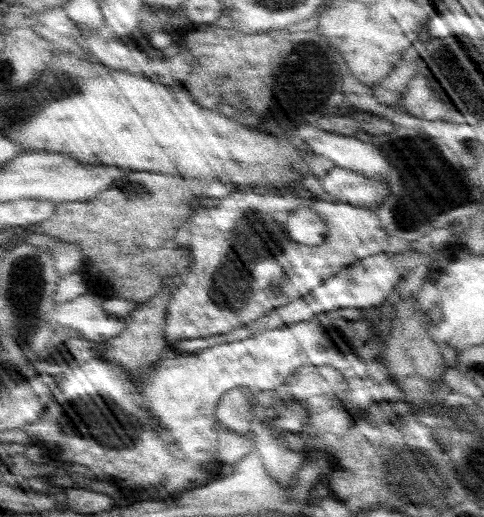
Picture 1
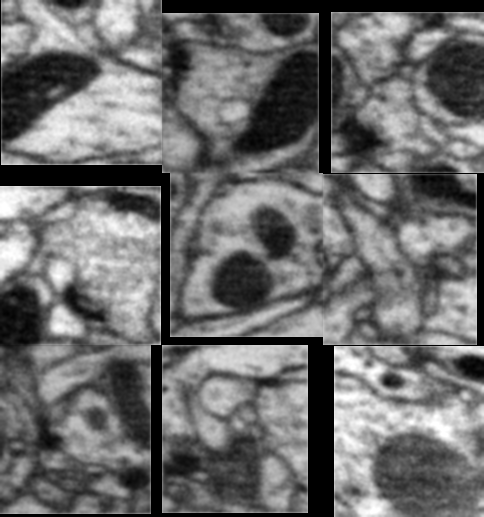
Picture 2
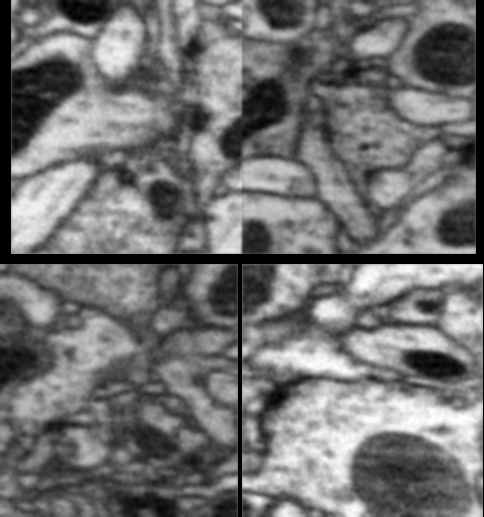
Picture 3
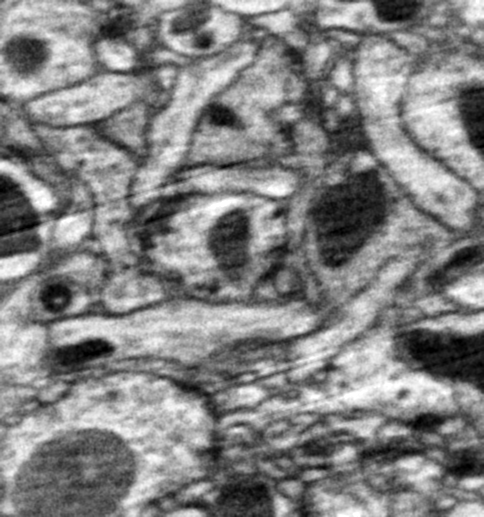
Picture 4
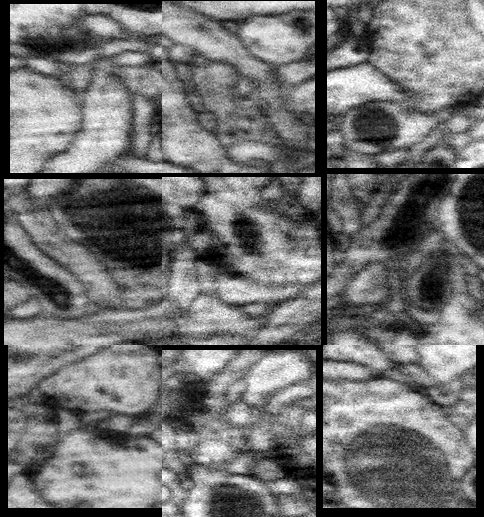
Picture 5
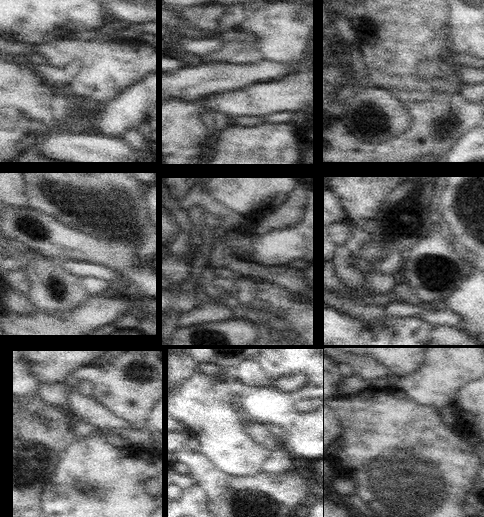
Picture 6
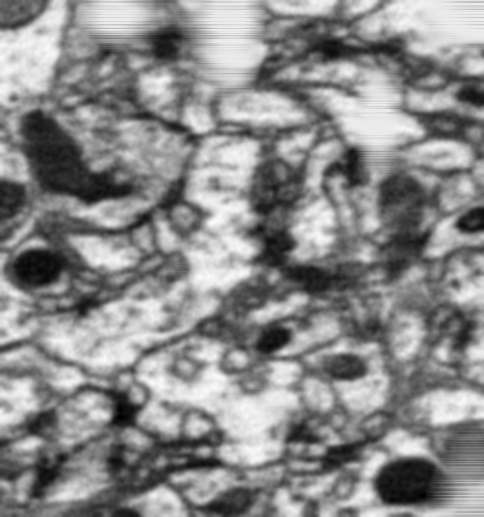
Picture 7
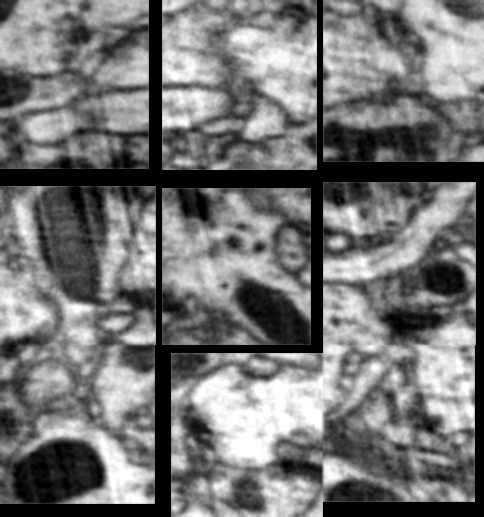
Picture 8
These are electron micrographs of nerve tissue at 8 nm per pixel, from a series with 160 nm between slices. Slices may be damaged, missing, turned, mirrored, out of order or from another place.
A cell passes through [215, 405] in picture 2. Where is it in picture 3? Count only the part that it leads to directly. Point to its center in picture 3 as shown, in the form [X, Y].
[231, 391]

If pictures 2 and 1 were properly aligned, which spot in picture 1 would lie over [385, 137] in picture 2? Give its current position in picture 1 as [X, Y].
[378, 125]

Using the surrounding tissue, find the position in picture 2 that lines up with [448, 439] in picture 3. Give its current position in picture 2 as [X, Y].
[460, 435]

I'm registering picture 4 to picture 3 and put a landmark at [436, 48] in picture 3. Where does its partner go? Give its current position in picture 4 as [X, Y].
[39, 53]

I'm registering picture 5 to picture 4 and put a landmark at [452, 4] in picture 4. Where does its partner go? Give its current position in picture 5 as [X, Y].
[41, 8]

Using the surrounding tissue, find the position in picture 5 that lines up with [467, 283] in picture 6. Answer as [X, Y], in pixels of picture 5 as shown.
[471, 280]

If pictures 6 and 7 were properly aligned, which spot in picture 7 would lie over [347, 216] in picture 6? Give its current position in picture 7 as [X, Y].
[136, 212]

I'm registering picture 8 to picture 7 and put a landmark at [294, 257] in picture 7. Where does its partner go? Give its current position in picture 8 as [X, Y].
[177, 272]

